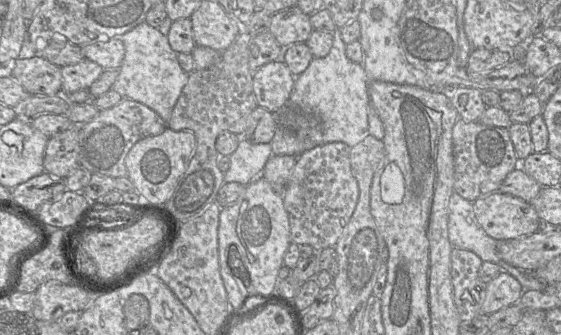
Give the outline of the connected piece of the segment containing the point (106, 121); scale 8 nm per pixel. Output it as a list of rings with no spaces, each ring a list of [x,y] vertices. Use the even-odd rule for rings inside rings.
[[[122,99],[111,108],[99,110],[93,119],[79,126],[79,166],[91,174],[127,176],[125,158],[132,146],[145,137],[162,133],[166,127],[166,122],[146,105]]]

